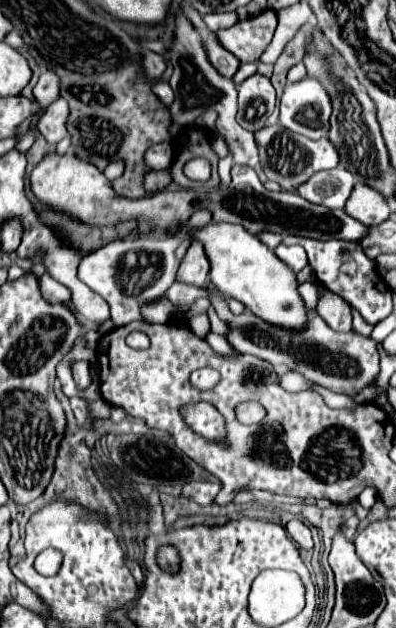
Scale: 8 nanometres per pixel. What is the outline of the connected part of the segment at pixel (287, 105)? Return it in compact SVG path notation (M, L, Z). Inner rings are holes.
M303 78L285 86L279 106L279 122L283 128L319 140L329 132L329 114L329 96L317 80Z

